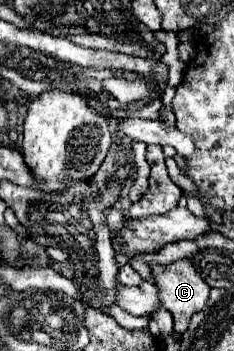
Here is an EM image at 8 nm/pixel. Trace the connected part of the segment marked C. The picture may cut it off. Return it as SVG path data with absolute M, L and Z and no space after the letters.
M180 259L176 263L170 263L166 267L154 265L154 283L160 289L160 295L164 297L164 307L172 313L174 317L174 333L182 335L188 329L188 323L194 313L200 313L208 305L208 295L210 295L210 285L202 277L202 269L194 267L188 259Z

